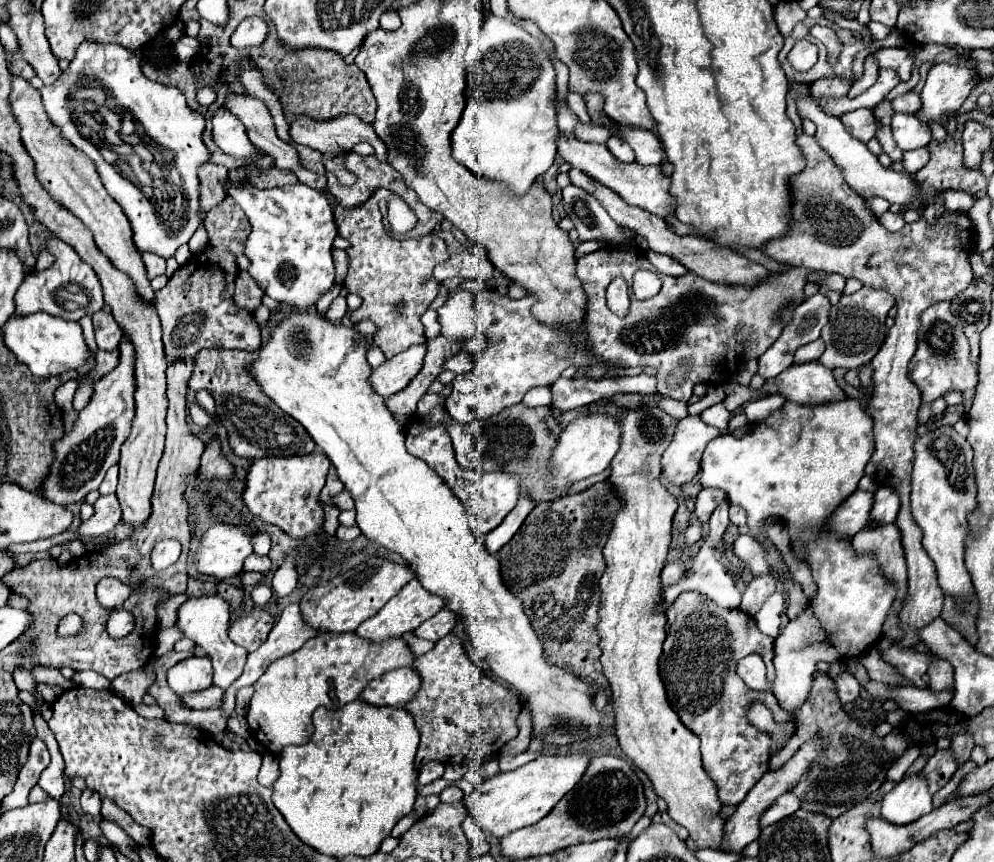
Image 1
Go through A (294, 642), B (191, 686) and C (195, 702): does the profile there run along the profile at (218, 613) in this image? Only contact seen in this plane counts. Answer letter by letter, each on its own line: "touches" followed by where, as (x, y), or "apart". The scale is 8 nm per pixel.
A: touches (240, 674)
B: touches (212, 668)
C: touches (219, 686)

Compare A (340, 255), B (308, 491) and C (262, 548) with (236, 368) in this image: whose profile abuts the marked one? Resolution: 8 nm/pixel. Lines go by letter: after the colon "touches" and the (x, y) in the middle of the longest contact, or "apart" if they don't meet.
A: apart
B: touches (280, 456)
C: apart

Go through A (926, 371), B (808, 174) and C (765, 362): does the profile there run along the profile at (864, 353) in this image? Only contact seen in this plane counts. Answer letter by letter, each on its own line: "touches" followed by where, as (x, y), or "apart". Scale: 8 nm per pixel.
A: apart
B: touches (883, 288)
C: touches (827, 321)

